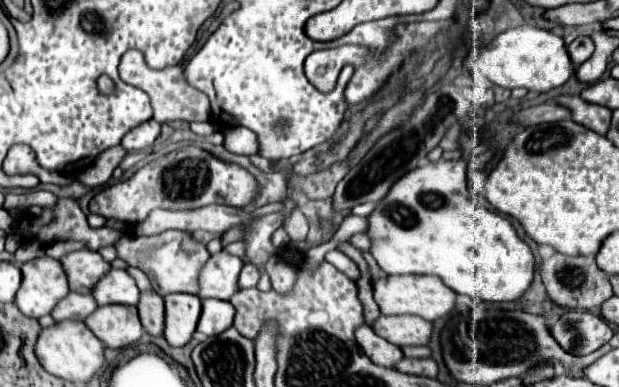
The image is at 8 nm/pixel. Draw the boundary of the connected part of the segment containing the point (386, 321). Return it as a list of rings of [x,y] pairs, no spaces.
[[[378,316],[372,330],[396,346],[428,344],[432,324],[420,316]]]

